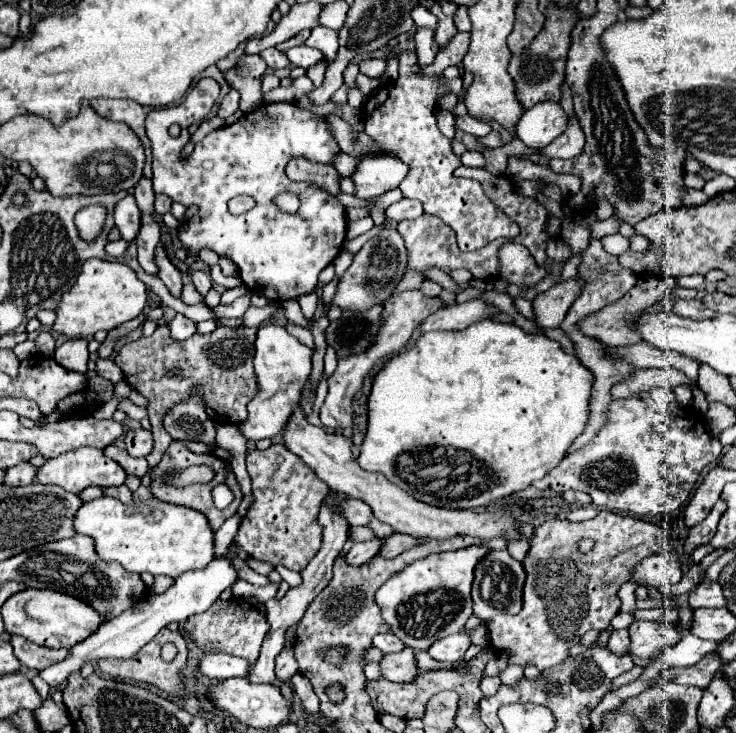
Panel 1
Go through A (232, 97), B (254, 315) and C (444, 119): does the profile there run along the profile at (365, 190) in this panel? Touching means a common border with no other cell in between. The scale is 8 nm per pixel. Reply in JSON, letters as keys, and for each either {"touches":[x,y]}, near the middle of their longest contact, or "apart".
{"A":"apart","B":"apart","C":"apart"}

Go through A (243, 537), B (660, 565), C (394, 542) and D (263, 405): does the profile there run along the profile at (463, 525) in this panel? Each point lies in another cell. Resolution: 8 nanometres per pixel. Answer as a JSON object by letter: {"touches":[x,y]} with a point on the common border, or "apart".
{"A":{"touches":[308,465]},"B":"apart","C":{"touches":[408,534]},"D":{"touches":[288,419]}}

